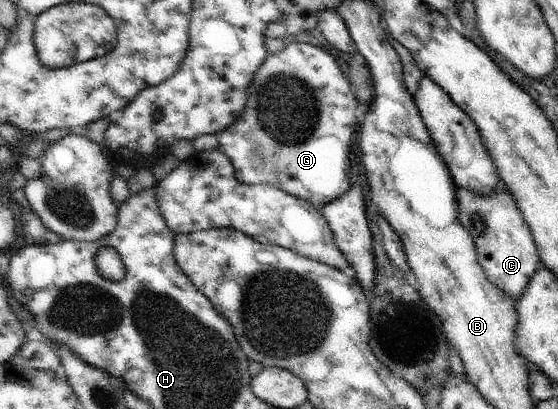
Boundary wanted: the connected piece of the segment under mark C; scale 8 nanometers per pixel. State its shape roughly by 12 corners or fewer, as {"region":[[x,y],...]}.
{"region":[[458,188],[487,279],[519,299],[539,266],[513,197]]}

